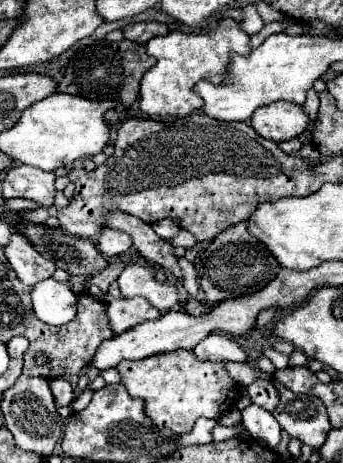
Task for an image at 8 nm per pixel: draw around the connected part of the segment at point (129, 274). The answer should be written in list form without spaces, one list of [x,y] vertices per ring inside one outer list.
[[[128,264],[120,274],[120,292],[122,298],[142,296],[160,312],[168,312],[174,304],[178,304],[178,290],[172,282],[160,284],[154,278],[152,268],[142,264]]]

